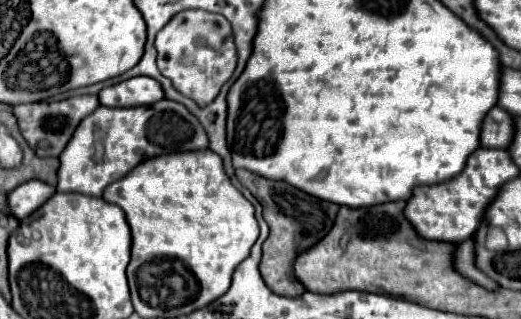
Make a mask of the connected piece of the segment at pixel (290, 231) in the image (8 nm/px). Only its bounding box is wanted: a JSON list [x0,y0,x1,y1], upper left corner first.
[236,170,340,296]

